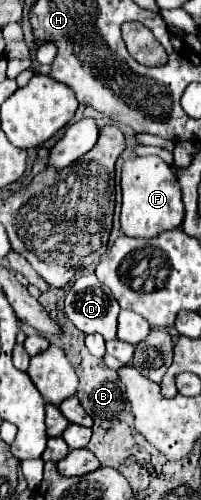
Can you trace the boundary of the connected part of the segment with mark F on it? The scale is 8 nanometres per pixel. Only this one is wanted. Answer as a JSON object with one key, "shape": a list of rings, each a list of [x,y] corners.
{"shape":[[[134,157],[122,167],[122,233],[128,237],[152,239],[162,231],[178,229],[184,219],[182,193],[172,167],[160,157]]]}

